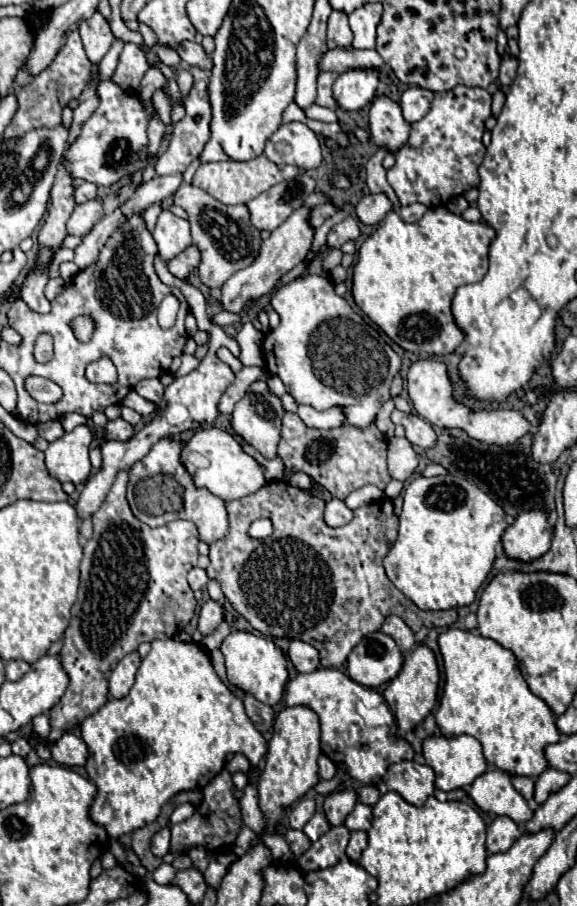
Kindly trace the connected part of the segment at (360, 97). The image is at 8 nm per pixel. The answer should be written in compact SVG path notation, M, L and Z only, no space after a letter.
M347 71L337 77L333 83L333 99L345 111L357 111L367 107L377 95L379 75L377 71Z

